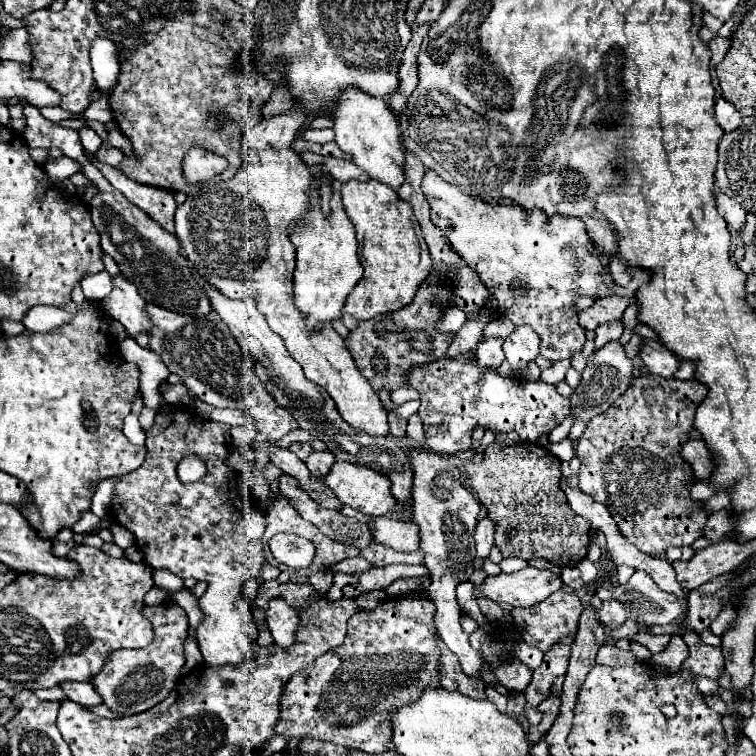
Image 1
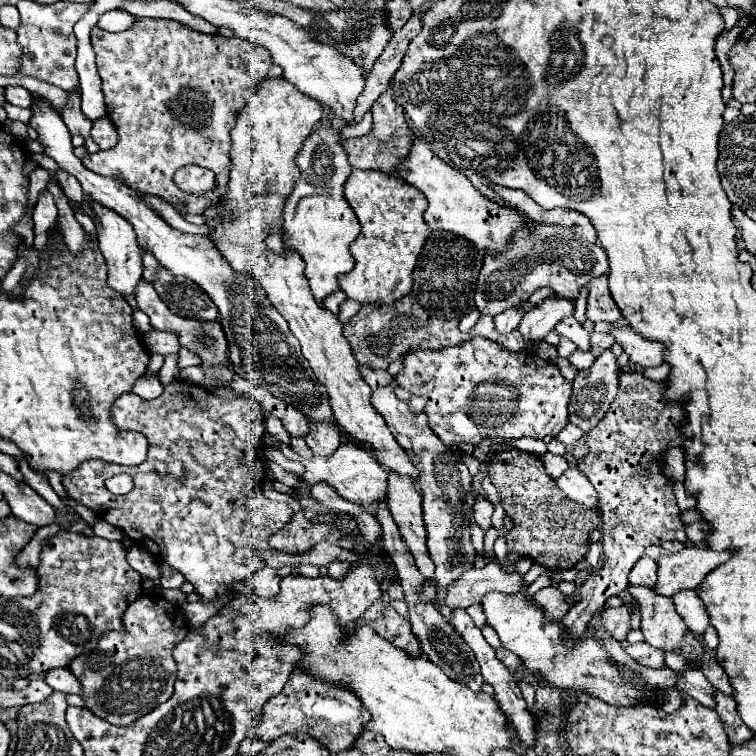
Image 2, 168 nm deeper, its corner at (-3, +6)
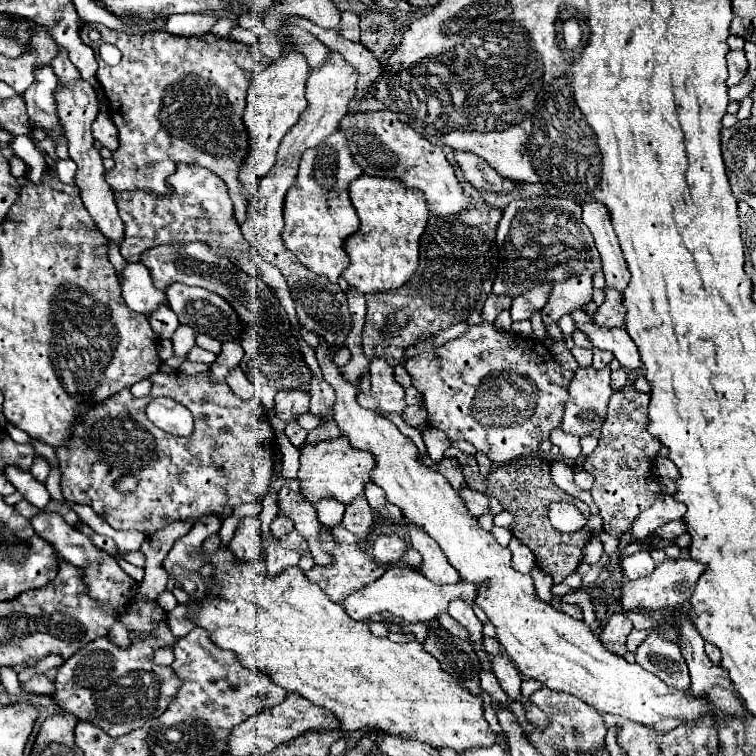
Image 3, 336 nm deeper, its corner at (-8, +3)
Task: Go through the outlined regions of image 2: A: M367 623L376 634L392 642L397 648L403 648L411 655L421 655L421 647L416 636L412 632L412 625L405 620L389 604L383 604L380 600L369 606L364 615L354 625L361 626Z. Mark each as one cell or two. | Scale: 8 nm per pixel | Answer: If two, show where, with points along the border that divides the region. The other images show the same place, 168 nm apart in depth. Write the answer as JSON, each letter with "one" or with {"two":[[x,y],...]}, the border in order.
{"A":"one"}

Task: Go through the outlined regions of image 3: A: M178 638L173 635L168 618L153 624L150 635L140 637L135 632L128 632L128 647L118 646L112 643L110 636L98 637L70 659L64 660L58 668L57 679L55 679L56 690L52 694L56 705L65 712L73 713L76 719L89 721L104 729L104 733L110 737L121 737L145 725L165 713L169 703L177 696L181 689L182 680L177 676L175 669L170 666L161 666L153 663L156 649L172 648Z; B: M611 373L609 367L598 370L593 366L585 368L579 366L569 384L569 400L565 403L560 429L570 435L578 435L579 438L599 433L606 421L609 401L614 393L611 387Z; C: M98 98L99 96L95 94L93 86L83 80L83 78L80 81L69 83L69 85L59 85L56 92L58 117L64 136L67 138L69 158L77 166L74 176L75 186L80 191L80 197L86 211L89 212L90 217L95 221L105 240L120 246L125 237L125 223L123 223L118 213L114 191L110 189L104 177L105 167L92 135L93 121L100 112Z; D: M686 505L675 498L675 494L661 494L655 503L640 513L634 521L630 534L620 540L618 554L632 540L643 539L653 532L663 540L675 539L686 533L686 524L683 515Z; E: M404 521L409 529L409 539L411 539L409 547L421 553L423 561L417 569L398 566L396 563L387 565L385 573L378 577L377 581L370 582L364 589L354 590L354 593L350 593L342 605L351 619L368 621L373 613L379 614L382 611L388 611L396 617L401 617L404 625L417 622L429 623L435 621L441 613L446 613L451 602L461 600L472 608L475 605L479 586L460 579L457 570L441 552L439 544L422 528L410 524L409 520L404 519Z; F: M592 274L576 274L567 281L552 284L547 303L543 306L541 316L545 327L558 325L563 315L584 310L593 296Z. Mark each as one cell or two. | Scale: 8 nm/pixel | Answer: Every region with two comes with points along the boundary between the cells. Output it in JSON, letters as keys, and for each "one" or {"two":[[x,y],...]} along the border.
{"A":"one","B":"one","C":"one","D":{"two":[[682,518],[668,520],[655,531]]},"E":{"two":[[417,568],[424,576],[434,582],[450,583],[460,580]]},"F":"one"}

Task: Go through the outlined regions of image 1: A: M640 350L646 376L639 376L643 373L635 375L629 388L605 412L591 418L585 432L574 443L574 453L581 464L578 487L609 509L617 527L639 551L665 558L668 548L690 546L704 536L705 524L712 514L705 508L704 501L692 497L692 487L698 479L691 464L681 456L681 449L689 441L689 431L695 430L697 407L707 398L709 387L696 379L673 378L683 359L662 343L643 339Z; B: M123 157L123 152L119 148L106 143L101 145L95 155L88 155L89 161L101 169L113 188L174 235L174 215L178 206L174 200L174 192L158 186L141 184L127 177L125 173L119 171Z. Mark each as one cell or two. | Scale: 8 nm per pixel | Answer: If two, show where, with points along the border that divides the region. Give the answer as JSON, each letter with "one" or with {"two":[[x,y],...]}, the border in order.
{"A":{"two":[[647,372],[662,378],[673,378]]},"B":{"two":[[93,156],[101,162],[106,162],[118,169]]}}

